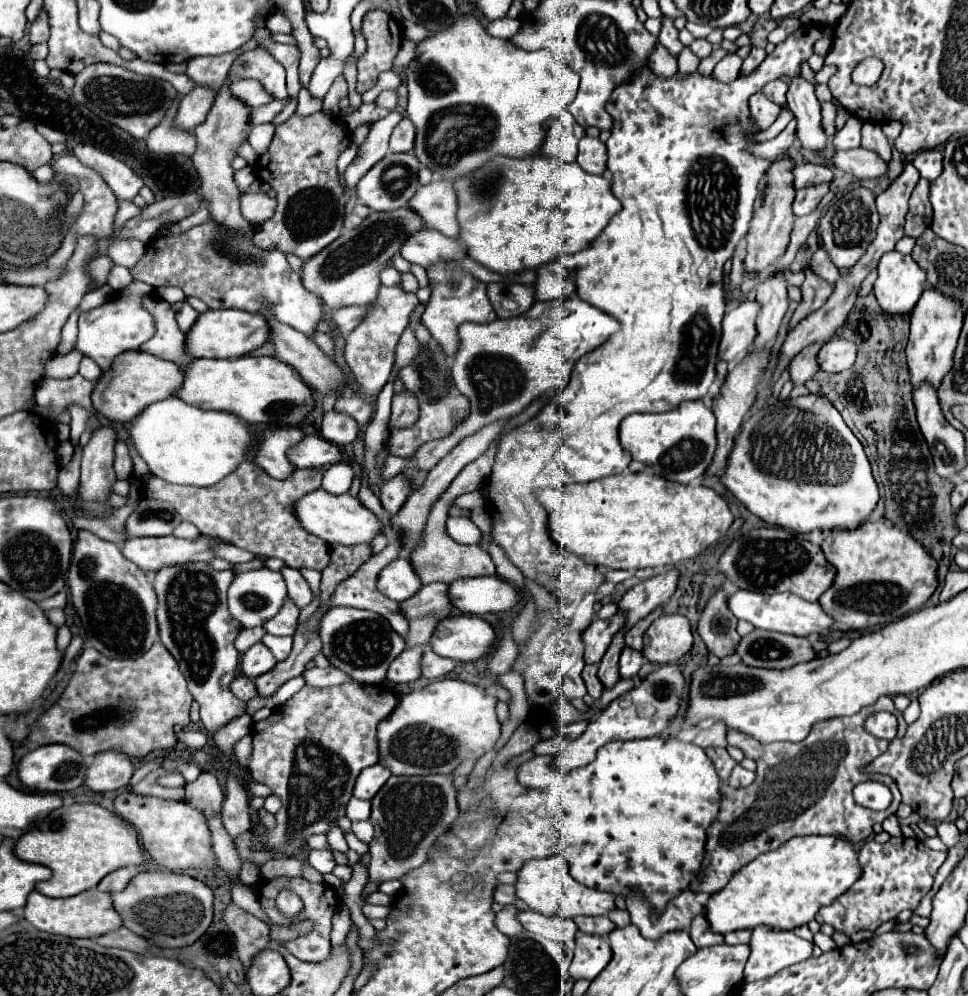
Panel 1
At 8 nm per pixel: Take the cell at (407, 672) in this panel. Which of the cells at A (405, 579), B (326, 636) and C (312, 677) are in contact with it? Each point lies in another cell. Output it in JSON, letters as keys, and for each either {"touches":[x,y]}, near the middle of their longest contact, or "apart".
{"A":"apart","B":{"touches":[390,664]},"C":"apart"}

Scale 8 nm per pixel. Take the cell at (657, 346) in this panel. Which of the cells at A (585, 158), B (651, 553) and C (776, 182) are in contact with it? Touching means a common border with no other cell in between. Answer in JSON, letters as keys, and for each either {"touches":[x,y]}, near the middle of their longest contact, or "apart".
{"A":{"touches":[607,155]},"B":{"touches":[546,514]},"C":{"touches":[751,220]}}

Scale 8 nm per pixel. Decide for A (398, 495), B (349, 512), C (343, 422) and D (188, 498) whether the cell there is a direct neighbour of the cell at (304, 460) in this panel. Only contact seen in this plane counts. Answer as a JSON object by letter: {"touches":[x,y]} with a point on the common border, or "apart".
{"A":"apart","B":"apart","C":{"touches":[329,440]},"D":{"touches":[307,467]}}

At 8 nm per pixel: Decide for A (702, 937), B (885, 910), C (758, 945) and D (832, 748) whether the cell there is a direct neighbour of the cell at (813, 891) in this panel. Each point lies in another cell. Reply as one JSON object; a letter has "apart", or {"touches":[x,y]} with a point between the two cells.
{"A":{"touches":[708,926]},"B":{"touches":[845,890]},"C":{"touches":[772,929]},"D":{"touches":[778,847]}}

